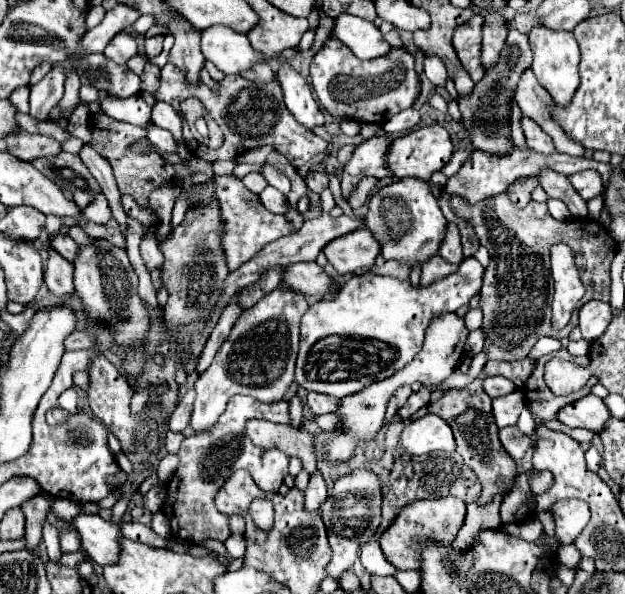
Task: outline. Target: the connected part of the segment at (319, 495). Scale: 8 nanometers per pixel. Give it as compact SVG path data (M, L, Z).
M314 471L310 475L310 483L308 483L304 493L306 493L306 511L308 513L320 513L320 505L328 497L326 483L324 483L324 477L320 471Z

